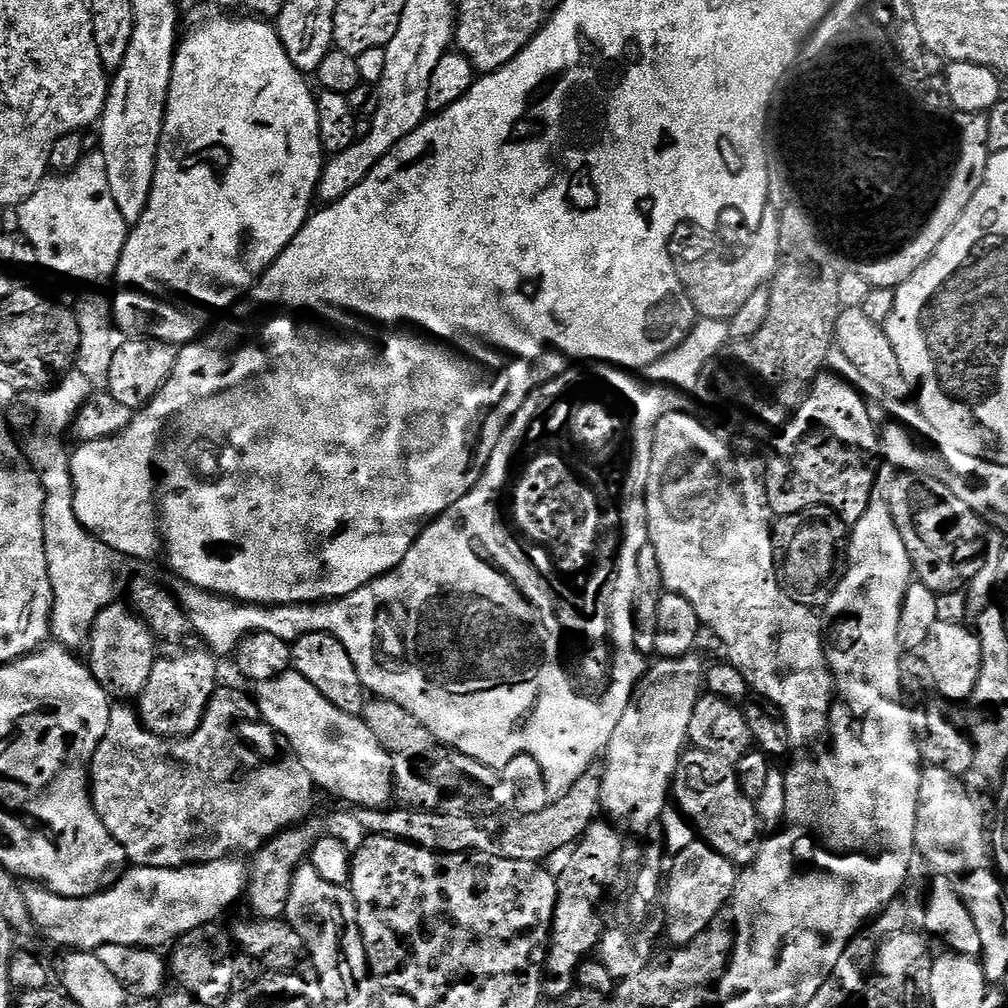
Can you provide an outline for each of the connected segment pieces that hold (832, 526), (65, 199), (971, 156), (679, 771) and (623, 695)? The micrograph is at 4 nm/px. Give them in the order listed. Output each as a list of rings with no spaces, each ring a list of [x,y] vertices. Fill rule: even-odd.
[[[810,506],[810,516],[800,522],[784,556],[776,564],[776,577],[784,593],[796,604],[820,610],[839,586],[848,567],[849,525],[826,506]]]
[[[99,154],[85,155],[84,160],[73,172],[49,174],[40,181],[40,185],[19,205],[19,231],[29,240],[36,251],[36,264],[48,269],[57,276],[67,276],[73,282],[81,280],[84,284],[104,284],[116,275],[116,267],[122,258],[124,243],[130,231],[130,225],[122,218],[122,210],[110,194],[110,178],[106,178],[104,159]]]
[[[972,114],[965,120],[968,121],[960,128],[960,144],[958,144],[960,165],[956,169],[955,179],[952,179],[951,187],[947,190],[947,196],[944,196],[943,204],[940,204],[940,208],[936,209],[936,215],[932,217],[928,227],[920,233],[919,240],[904,248],[898,256],[892,257],[891,260],[885,261],[883,264],[875,265],[865,259],[861,263],[862,265],[859,265],[858,271],[870,288],[897,289],[902,286],[902,282],[906,282],[914,274],[918,274],[918,270],[922,270],[922,266],[926,266],[926,262],[930,262],[934,250],[938,250],[938,246],[942,246],[942,238],[946,238],[946,234],[950,234],[950,230],[956,225],[958,218],[962,218],[962,210],[966,210],[966,206],[970,206],[970,198],[974,198],[974,194],[978,194],[978,186],[982,186],[982,178],[986,174],[990,155],[988,139],[986,138],[988,117],[984,114]]]
[[[697,748],[685,751],[676,767],[670,796],[675,807],[679,808],[691,820],[699,839],[714,850],[718,850],[718,854],[722,854],[722,858],[726,858],[737,866],[750,865],[758,858],[762,843],[760,815],[756,812],[754,801],[746,798],[740,785],[737,769],[730,762],[726,762],[726,758],[718,758],[718,754],[706,754],[706,750],[698,750]]]
[[[567,370],[562,375],[552,377],[551,380],[535,388],[527,396],[518,413],[512,416],[511,422],[502,432],[502,438],[498,438],[498,446],[494,446],[494,454],[490,454],[490,462],[484,464],[484,472],[478,478],[478,482],[466,495],[458,498],[458,502],[454,502],[454,506],[450,506],[442,515],[435,517],[413,539],[406,558],[392,572],[379,576],[377,580],[371,580],[366,586],[354,590],[354,594],[342,596],[339,600],[326,600],[315,604],[273,604],[271,606],[266,604],[241,604],[239,600],[234,600],[230,596],[219,596],[213,592],[202,590],[193,584],[187,584],[182,579],[177,579],[174,595],[180,601],[180,605],[184,607],[184,613],[188,618],[191,631],[193,633],[197,632],[208,643],[205,644],[207,651],[217,658],[231,657],[239,644],[255,632],[258,634],[274,634],[274,638],[282,638],[289,642],[315,632],[330,634],[334,638],[338,638],[338,642],[342,642],[342,646],[346,646],[346,654],[350,654],[350,658],[358,670],[358,678],[362,678],[365,689],[373,697],[398,702],[398,706],[402,706],[402,710],[414,714],[414,718],[418,718],[420,725],[427,728],[430,735],[435,736],[440,743],[447,744],[448,747],[458,750],[491,768],[503,770],[506,765],[514,762],[514,758],[519,756],[534,758],[534,762],[538,762],[538,766],[542,766],[545,793],[552,798],[564,796],[584,774],[593,771],[595,764],[592,763],[596,759],[599,761],[607,753],[610,738],[614,738],[614,729],[618,727],[618,722],[622,722],[622,714],[626,714],[626,706],[632,701],[632,694],[636,691],[640,678],[646,671],[645,657],[641,656],[640,651],[634,646],[634,609],[636,607],[636,583],[638,582],[638,556],[628,556],[628,548],[620,545],[620,572],[616,572],[616,576],[612,576],[612,584],[608,584],[608,592],[604,592],[604,596],[608,596],[608,604],[600,604],[600,612],[596,612],[596,620],[600,620],[600,624],[584,624],[584,620],[580,620],[580,612],[572,612],[572,608],[568,608],[568,612],[564,612],[564,604],[560,604],[560,608],[556,608],[556,604],[552,604],[552,596],[548,596],[548,588],[544,588],[544,584],[540,584],[540,580],[536,580],[536,572],[532,572],[531,569],[528,569],[527,564],[523,564],[522,558],[519,558],[514,550],[515,545],[508,540],[508,536],[504,535],[500,525],[496,524],[493,501],[496,500],[497,488],[500,488],[501,481],[504,480],[504,471],[514,444],[524,434],[526,426],[552,400],[552,396],[556,396],[570,380],[574,380],[574,374]],[[400,639],[404,639],[404,652],[408,655],[408,660],[403,660],[402,657],[395,656],[392,653],[392,644],[398,643]],[[586,666],[606,666],[610,670],[610,676],[614,676],[614,684],[612,684],[612,688],[610,688],[610,692],[604,700],[604,706],[586,702],[582,699],[575,683],[566,682],[566,676],[575,681]]]

